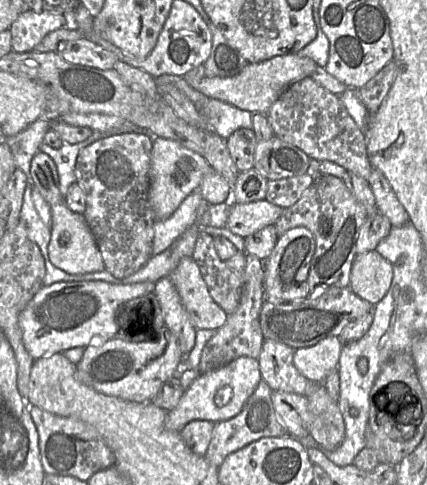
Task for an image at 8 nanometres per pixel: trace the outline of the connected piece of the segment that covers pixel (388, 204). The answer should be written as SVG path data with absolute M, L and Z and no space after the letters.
M371 166L371 174L367 181L373 191L379 213L389 219L392 227L400 227L410 222L406 209L378 169Z

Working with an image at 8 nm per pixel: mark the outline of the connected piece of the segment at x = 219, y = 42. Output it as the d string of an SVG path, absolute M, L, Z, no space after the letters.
M202 17L212 35L212 47L207 60L203 63L205 77L232 77L237 75L248 62L231 47L221 31L211 19Z

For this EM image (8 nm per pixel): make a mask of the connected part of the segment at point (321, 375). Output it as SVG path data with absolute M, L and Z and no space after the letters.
M336 336L326 337L313 346L294 350L293 364L310 382L324 384L328 374L337 369L343 343Z

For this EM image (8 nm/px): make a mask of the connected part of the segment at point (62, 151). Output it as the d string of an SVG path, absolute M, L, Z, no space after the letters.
M93 131L92 135L87 140L77 144L70 144L63 141L62 146L58 149L50 147L45 142L41 143L39 151L49 155L56 165L59 176L59 188L63 196L66 195L70 185L77 182L75 164L79 152L86 146L105 136L110 135L104 135L99 131Z

